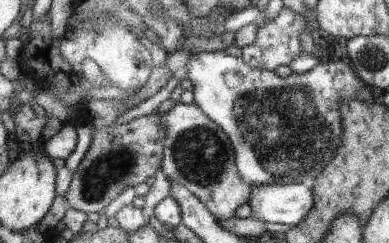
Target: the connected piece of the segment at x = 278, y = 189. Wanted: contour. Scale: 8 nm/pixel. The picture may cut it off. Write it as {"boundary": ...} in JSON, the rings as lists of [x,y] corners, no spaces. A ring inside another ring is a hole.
{"boundary":[[[271,184],[260,187],[252,187],[251,198],[247,202],[254,216],[258,216],[264,222],[289,224],[298,226],[300,220],[308,216],[314,207],[315,197],[313,189],[300,184]]]}

